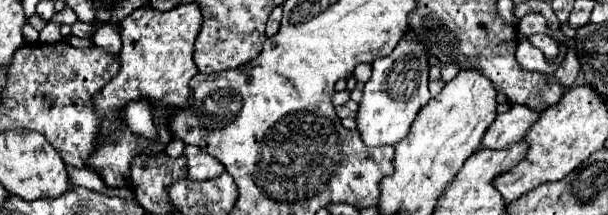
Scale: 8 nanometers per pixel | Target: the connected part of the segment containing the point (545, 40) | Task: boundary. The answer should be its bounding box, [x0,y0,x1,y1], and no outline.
[529,34,559,64]

